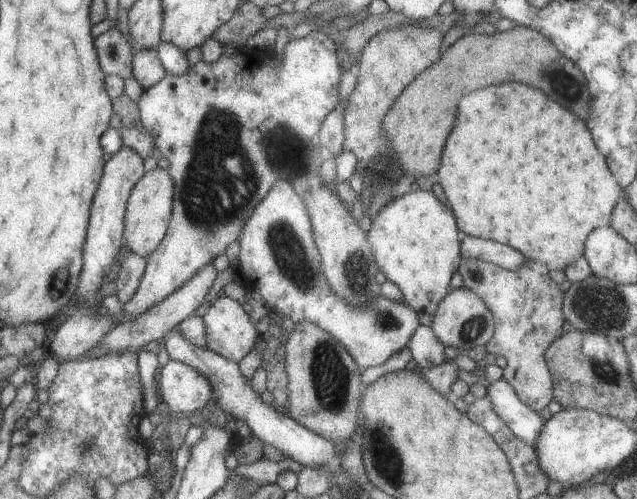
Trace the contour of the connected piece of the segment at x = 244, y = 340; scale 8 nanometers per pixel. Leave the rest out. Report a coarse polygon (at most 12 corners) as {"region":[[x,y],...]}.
{"region":[[222,294],[205,316],[209,349],[237,363],[258,332]]}

